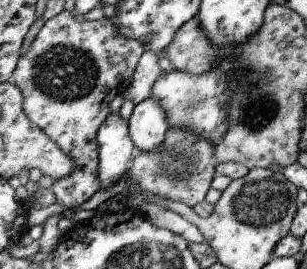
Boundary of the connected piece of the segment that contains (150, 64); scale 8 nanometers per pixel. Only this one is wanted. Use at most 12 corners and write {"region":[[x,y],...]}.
{"region":[[144,48],[123,89],[135,105],[151,96],[162,69],[157,54]]}

